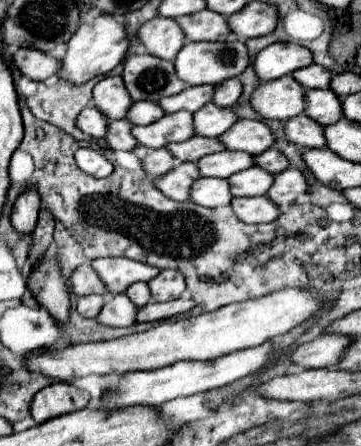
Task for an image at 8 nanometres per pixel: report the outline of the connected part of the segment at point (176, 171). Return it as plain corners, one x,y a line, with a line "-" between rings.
183,162
177,164
173,170
169,170
165,176
157,178
155,186
171,200
187,202
191,200
191,184
199,178
201,178
199,166
195,162

